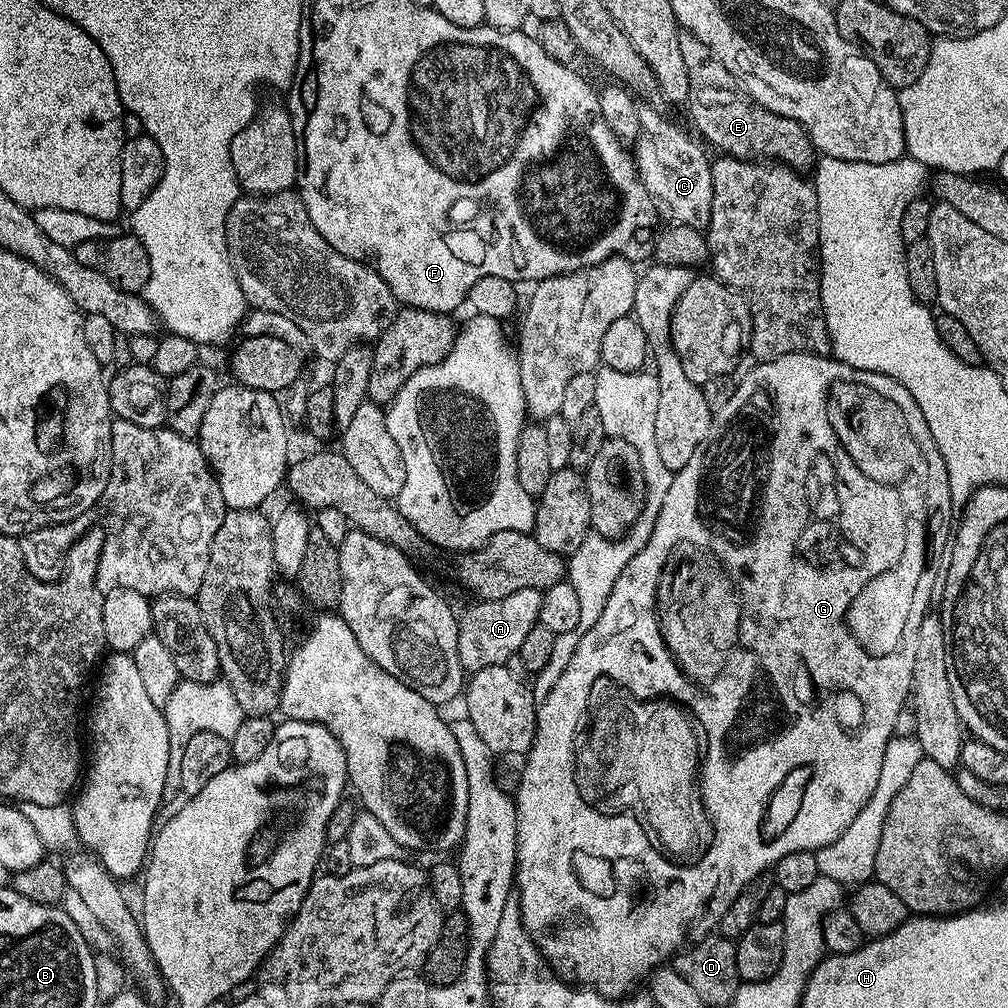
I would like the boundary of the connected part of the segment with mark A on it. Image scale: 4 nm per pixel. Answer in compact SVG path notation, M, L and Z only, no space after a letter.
M538 588L514 590L514 594L506 594L506 598L497 600L480 600L473 608L468 608L459 617L458 658L465 673L471 674L486 666L507 665L508 659L515 657L520 651L526 634L540 619L543 591Z

